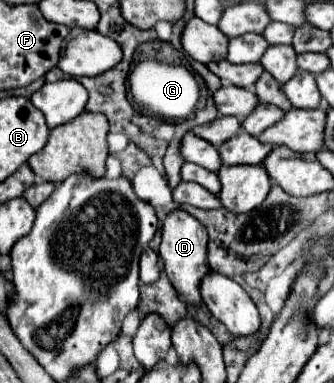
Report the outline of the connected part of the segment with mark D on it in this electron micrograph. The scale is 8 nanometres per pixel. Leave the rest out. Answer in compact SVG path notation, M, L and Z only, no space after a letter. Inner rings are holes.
M175 209L163 221L161 233L163 233L163 239L161 239L159 255L165 263L165 273L169 275L173 287L179 291L179 295L185 297L187 303L199 303L201 301L199 283L201 283L201 277L209 271L209 265L207 265L207 239L209 239L207 229L193 215L187 215L187 211Z

